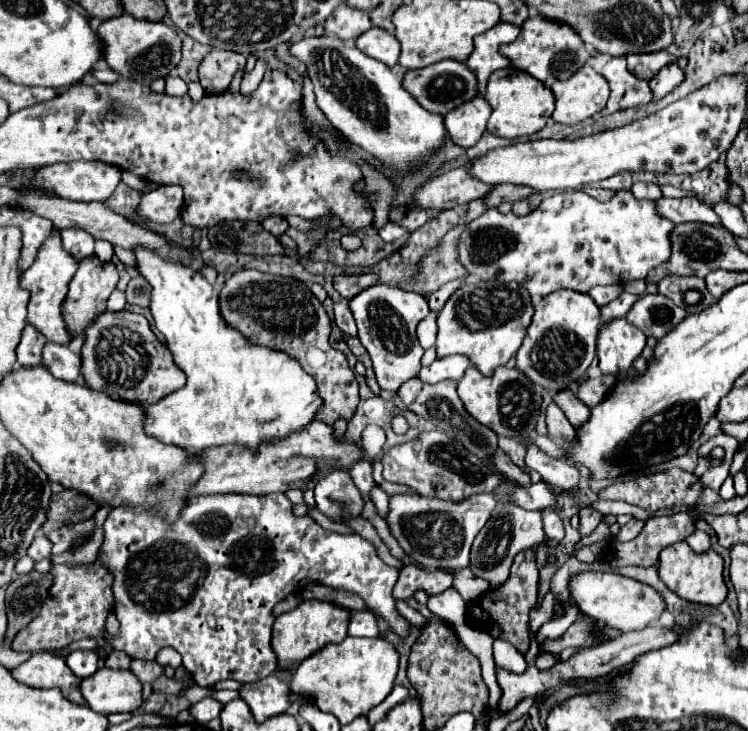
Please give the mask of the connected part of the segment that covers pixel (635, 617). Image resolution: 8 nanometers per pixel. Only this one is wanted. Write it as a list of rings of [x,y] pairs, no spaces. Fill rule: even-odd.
[[[587,570],[573,574],[569,578],[569,592],[571,600],[575,600],[575,604],[585,616],[591,616],[595,622],[607,624],[609,628],[617,628],[619,632],[643,630],[649,622],[657,620],[665,610],[663,598],[651,586],[611,572]]]

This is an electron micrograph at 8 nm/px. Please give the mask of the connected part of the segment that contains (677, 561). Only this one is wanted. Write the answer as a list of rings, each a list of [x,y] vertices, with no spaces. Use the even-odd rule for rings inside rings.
[[[687,542],[671,544],[659,556],[659,576],[671,592],[689,602],[719,606],[727,598],[727,586],[723,580],[723,558],[715,550],[695,554]]]

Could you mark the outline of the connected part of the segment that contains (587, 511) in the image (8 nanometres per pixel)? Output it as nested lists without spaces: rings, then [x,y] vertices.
[[[583,508],[583,510],[579,512],[579,518],[581,518],[581,528],[579,528],[579,532],[581,532],[581,536],[587,536],[587,534],[591,534],[591,532],[597,528],[597,524],[601,522],[601,512],[597,512],[595,508]]]

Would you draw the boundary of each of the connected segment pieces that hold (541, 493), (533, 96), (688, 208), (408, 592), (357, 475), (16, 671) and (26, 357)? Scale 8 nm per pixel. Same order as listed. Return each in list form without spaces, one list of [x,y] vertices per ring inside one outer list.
[[[537,482],[531,484],[529,488],[517,488],[511,494],[509,502],[525,510],[543,510],[557,502],[557,494],[553,494],[545,482]]]
[[[505,68],[505,70],[495,72],[485,86],[483,98],[493,108],[487,130],[493,136],[509,138],[509,140],[531,136],[531,134],[539,132],[547,124],[547,120],[551,118],[553,108],[555,108],[553,92],[543,82],[535,80],[531,74],[527,74],[519,68]]]
[[[661,196],[659,200],[655,200],[655,206],[657,206],[659,216],[671,220],[673,224],[679,224],[679,222],[707,222],[707,224],[715,224],[715,226],[721,224],[719,216],[713,212],[713,208],[695,198]]]
[[[403,566],[399,580],[395,584],[393,596],[397,600],[409,600],[417,590],[423,590],[429,596],[441,594],[451,588],[453,576],[443,570],[423,570],[417,566]]]
[[[367,460],[357,462],[357,464],[351,468],[349,476],[353,478],[355,486],[357,486],[359,492],[363,492],[363,494],[369,494],[369,490],[375,486],[375,482],[373,482],[373,478],[371,478],[371,462],[367,462]]]
[[[33,654],[27,662],[11,670],[13,676],[31,688],[59,688],[67,700],[75,704],[85,704],[79,684],[81,678],[69,672],[61,656],[51,654]]]
[[[31,324],[25,326],[21,342],[17,346],[17,362],[23,366],[35,366],[41,362],[41,350],[47,338],[37,332],[37,328],[31,328]]]

